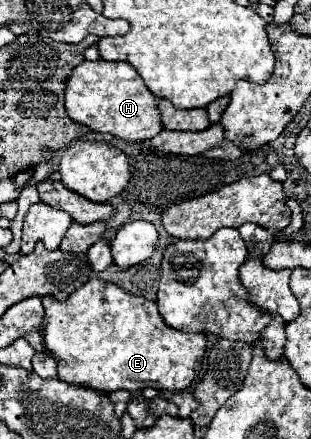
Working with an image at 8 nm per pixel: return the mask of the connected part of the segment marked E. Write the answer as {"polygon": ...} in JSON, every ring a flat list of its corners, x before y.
{"polygon":[[102,279,86,281,66,301,56,301,52,295,44,295,42,305,46,309,42,323,44,345,46,351,56,357,58,377,66,383,76,383,104,393,118,389,138,391,146,387,177,393,190,387,196,377,196,369,206,353,206,333,186,333,168,327,160,317,154,301,132,295,122,287]]}

